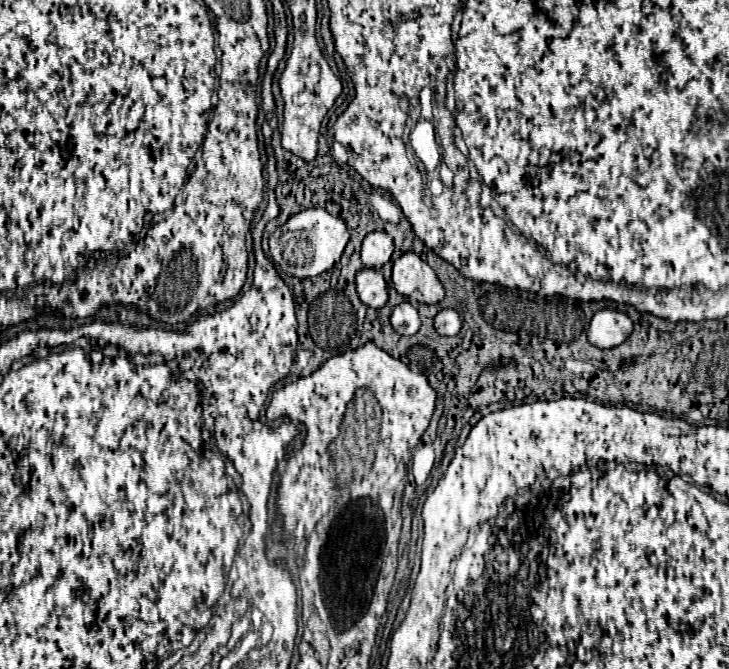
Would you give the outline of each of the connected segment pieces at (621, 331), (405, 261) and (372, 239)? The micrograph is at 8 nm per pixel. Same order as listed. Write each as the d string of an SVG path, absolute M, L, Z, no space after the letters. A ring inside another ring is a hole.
M614 309L598 311L588 327L588 341L598 349L612 349L632 333L632 321L626 313Z
M412 251L394 261L392 285L400 295L408 297L414 303L430 305L444 299L444 287L438 281L436 273Z
M372 231L362 241L362 263L370 269L382 269L384 263L390 261L394 251L394 243L386 231Z

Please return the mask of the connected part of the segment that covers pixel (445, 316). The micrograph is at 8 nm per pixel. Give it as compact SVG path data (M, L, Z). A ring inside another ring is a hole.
M442 309L434 317L434 329L438 335L446 335L446 337L458 335L460 327L462 327L462 319L454 309Z

